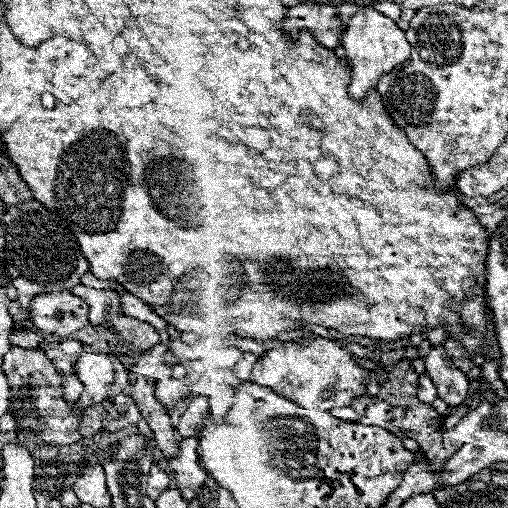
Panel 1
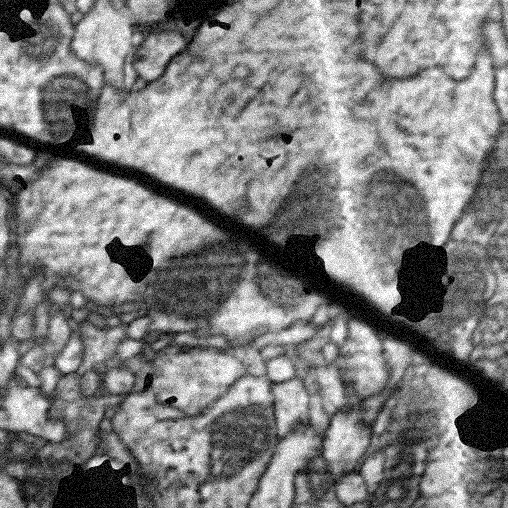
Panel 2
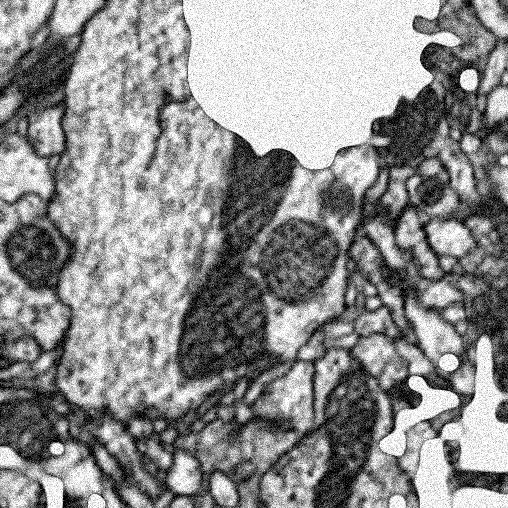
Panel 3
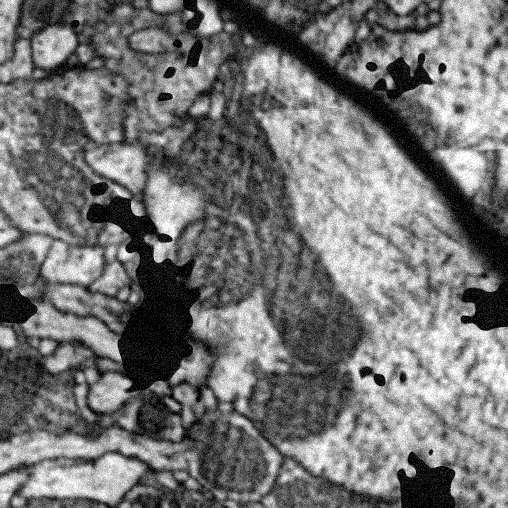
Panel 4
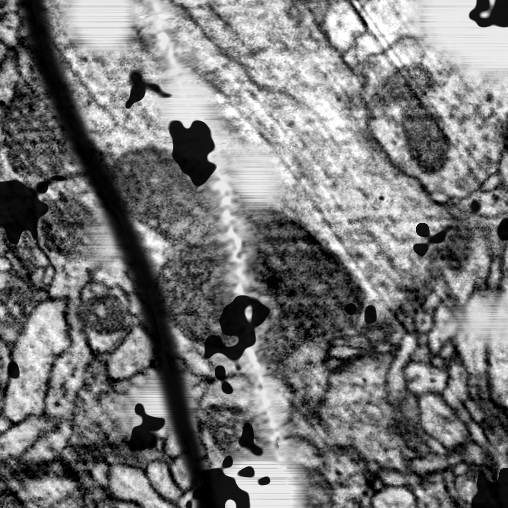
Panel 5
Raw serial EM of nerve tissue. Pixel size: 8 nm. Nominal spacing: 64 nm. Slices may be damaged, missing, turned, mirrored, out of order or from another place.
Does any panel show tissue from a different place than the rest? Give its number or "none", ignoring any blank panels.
none

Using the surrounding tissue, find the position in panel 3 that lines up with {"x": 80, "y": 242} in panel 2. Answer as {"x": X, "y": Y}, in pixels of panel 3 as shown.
{"x": 129, "y": 384}

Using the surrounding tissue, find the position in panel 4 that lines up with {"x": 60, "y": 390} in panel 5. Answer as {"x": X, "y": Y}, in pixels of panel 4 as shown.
{"x": 69, "y": 447}

